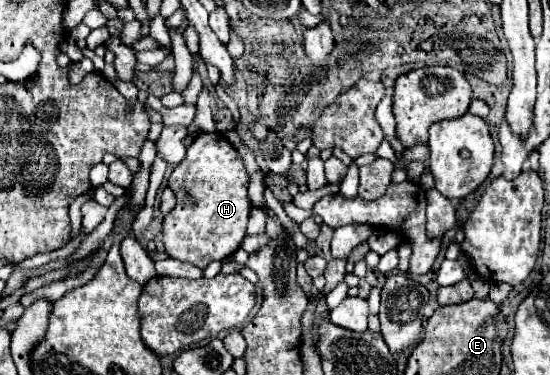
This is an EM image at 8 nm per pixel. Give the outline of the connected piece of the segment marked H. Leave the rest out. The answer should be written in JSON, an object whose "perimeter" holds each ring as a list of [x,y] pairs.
{"perimeter":[[[200,133],[188,147],[186,159],[176,165],[168,179],[176,193],[176,207],[164,217],[164,247],[170,257],[206,269],[212,261],[230,257],[246,235],[250,215],[248,173],[240,153],[222,133]]]}

